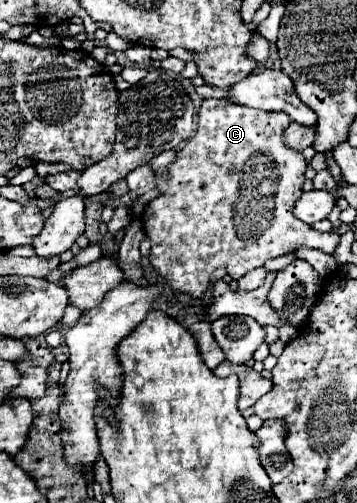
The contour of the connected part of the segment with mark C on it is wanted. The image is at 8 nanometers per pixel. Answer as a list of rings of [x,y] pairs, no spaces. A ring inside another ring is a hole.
[[[204,99],[202,101],[202,107],[198,111],[198,129],[196,129],[196,135],[182,147],[176,151],[176,159],[174,163],[170,163],[166,167],[166,175],[156,175],[154,181],[156,181],[156,189],[158,189],[158,197],[154,197],[146,207],[144,207],[144,213],[142,213],[142,225],[144,225],[144,233],[148,235],[148,239],[152,241],[152,249],[150,249],[150,263],[156,267],[156,271],[168,279],[168,285],[172,287],[172,291],[182,291],[182,293],[188,293],[190,297],[198,299],[206,293],[208,285],[210,285],[210,275],[218,269],[218,267],[224,267],[228,277],[230,279],[240,279],[242,275],[246,275],[248,271],[252,269],[258,269],[262,267],[268,259],[274,259],[274,257],[280,257],[280,255],[286,255],[298,247],[312,247],[312,249],[320,249],[324,253],[334,253],[336,245],[340,243],[340,237],[334,233],[334,231],[316,231],[312,229],[308,223],[300,221],[294,213],[292,213],[292,205],[298,201],[298,197],[302,197],[302,183],[304,183],[304,171],[306,171],[306,161],[302,157],[302,153],[298,151],[292,151],[288,149],[284,143],[282,143],[282,131],[288,127],[290,123],[290,117],[286,113],[268,113],[268,111],[260,111],[260,109],[252,109],[252,107],[246,107],[246,105],[232,105],[232,101],[226,101],[226,99]]]

